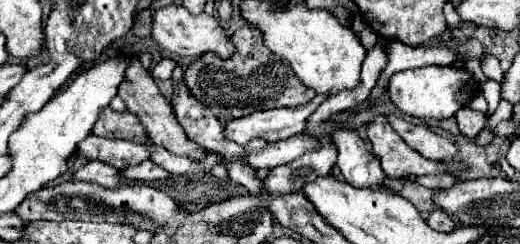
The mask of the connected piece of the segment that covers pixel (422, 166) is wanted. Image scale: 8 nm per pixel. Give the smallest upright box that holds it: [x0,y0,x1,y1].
[367,116,453,178]

